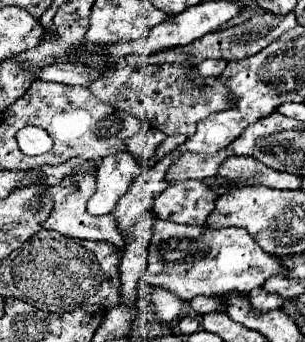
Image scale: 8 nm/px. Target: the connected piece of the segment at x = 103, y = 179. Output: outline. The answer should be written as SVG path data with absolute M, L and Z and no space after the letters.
M117 153L101 159L97 169L97 193L89 199L87 211L93 215L107 215L117 201L127 193L131 179L143 173L141 165L131 153Z

